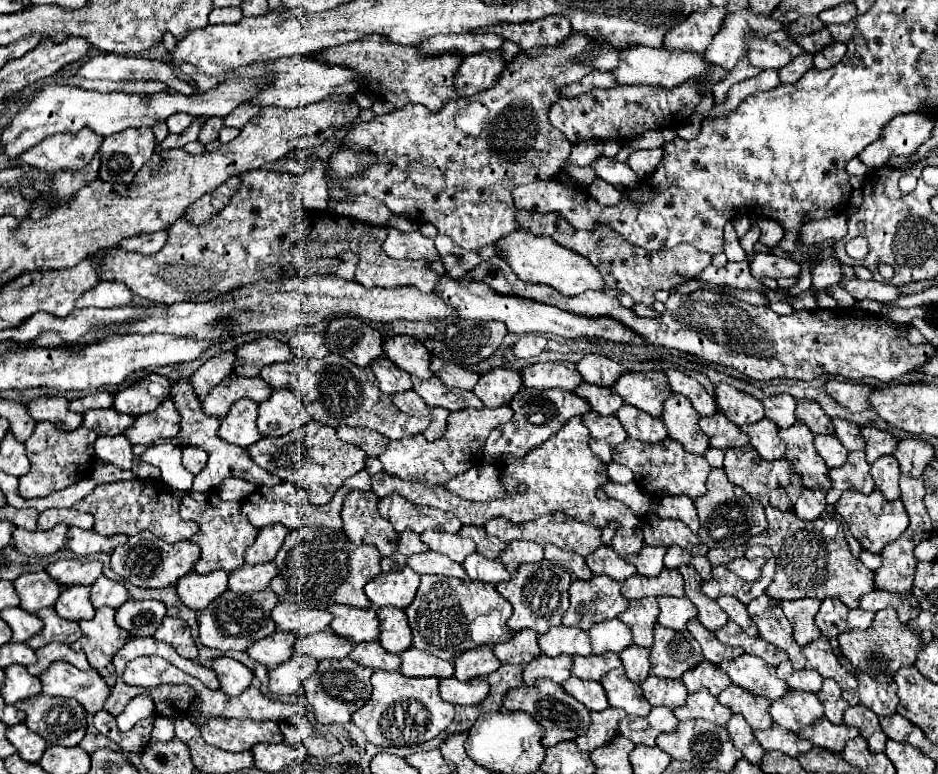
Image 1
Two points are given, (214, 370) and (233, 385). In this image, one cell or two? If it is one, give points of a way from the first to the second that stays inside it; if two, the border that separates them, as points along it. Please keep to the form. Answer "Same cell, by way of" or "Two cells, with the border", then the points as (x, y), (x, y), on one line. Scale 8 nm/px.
Two cells, with the border (202, 402), (213, 387), (219, 385), (223, 379), (226, 379), (234, 372)

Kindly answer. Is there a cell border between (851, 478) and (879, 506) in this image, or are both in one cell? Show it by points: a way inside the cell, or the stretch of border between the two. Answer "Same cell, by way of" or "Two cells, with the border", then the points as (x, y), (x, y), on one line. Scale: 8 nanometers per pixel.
Two cells, with the border (837, 505), (838, 500), (841, 498), (841, 495), (845, 491), (859, 492), (863, 493), (863, 495), (870, 495), (873, 492), (873, 489), (876, 488)

